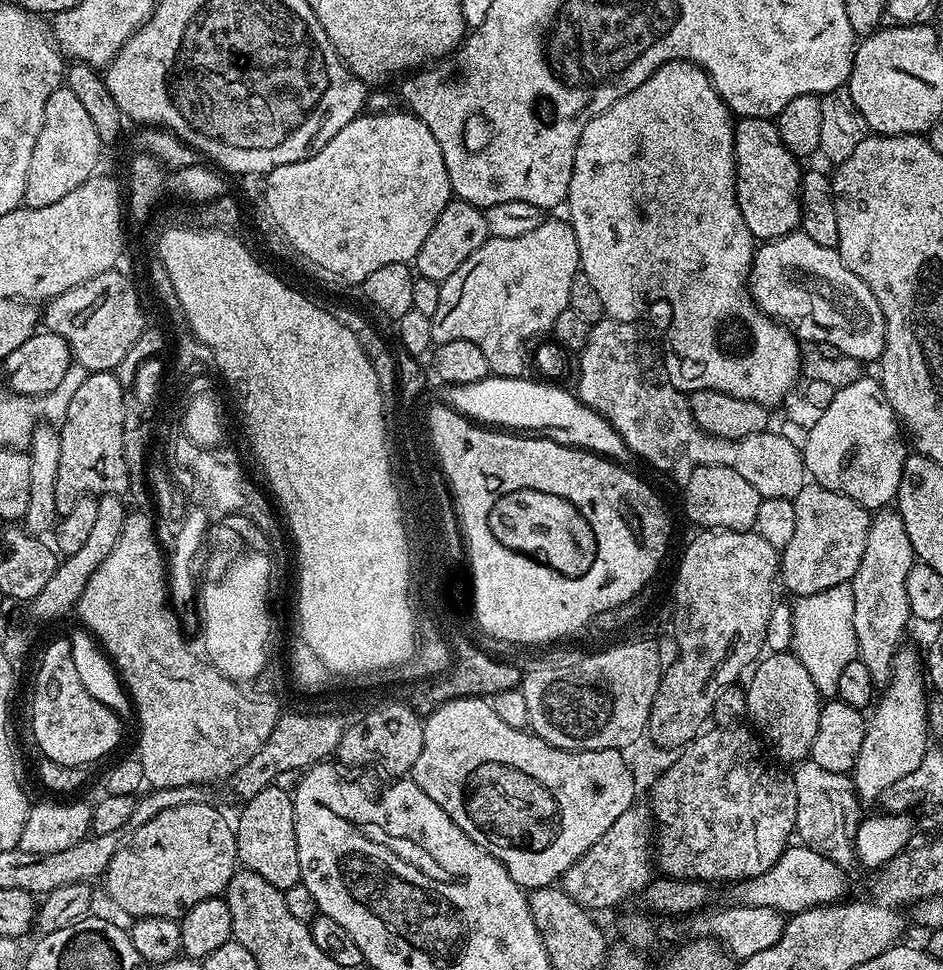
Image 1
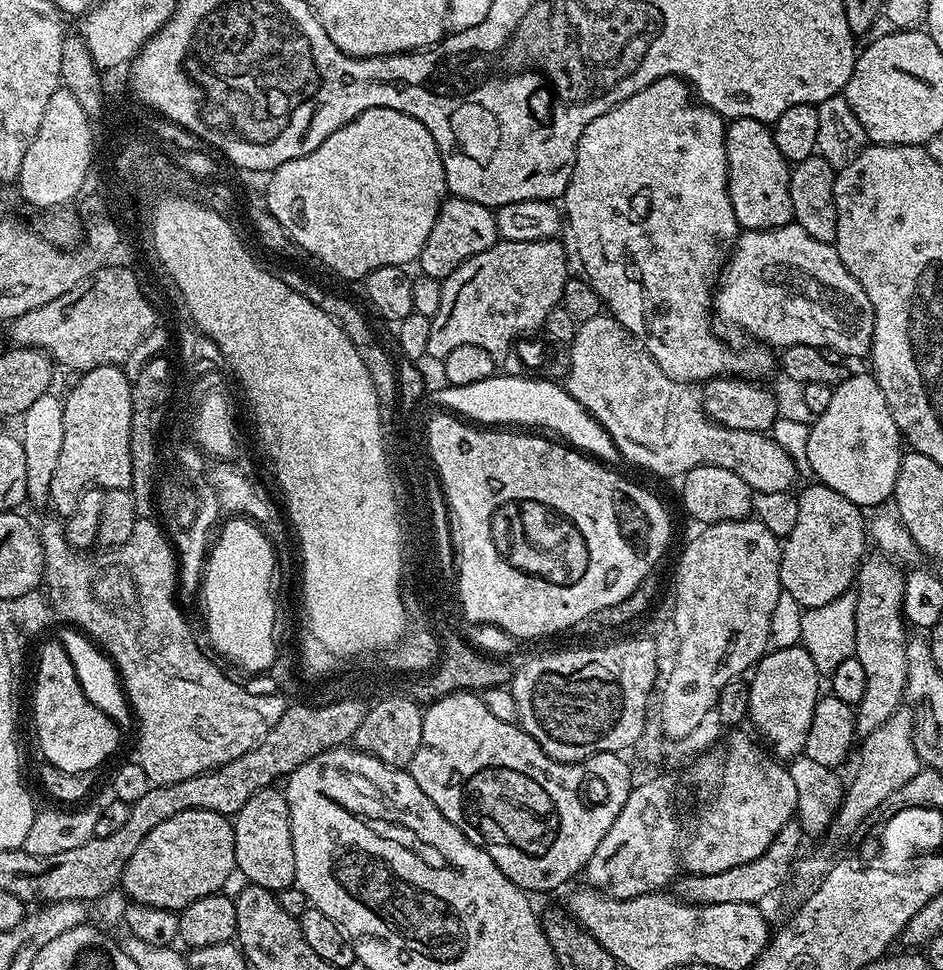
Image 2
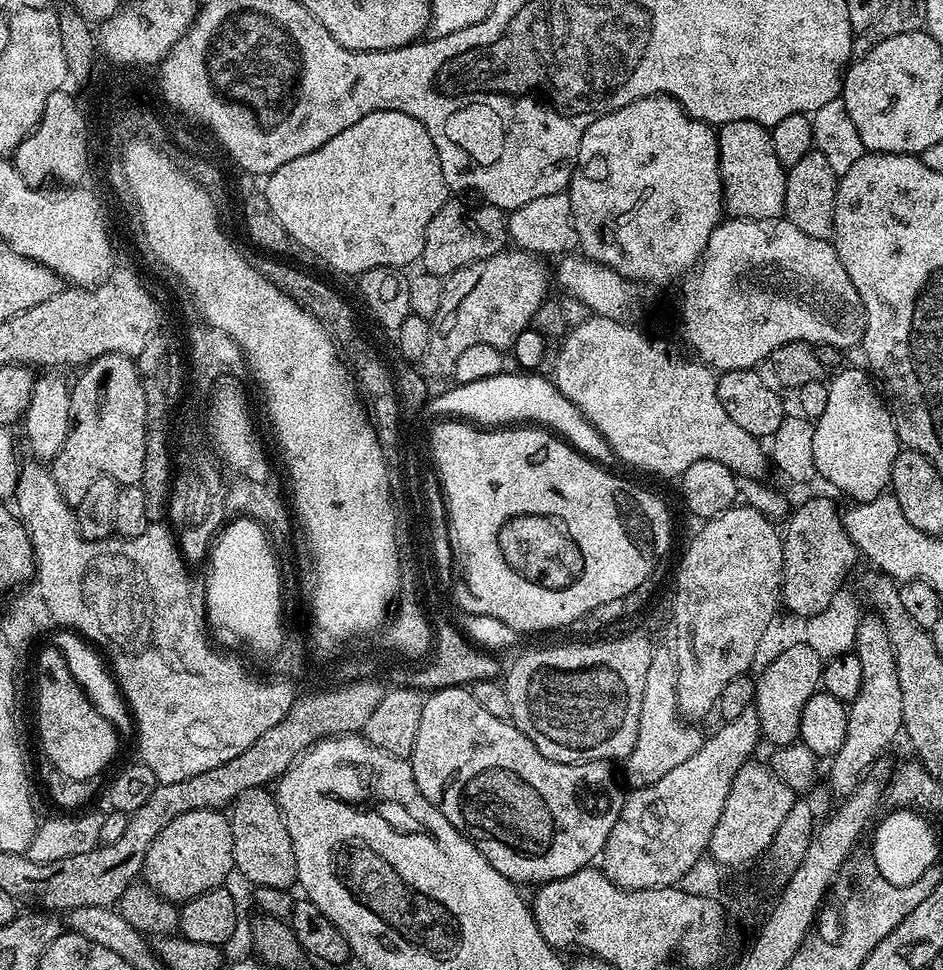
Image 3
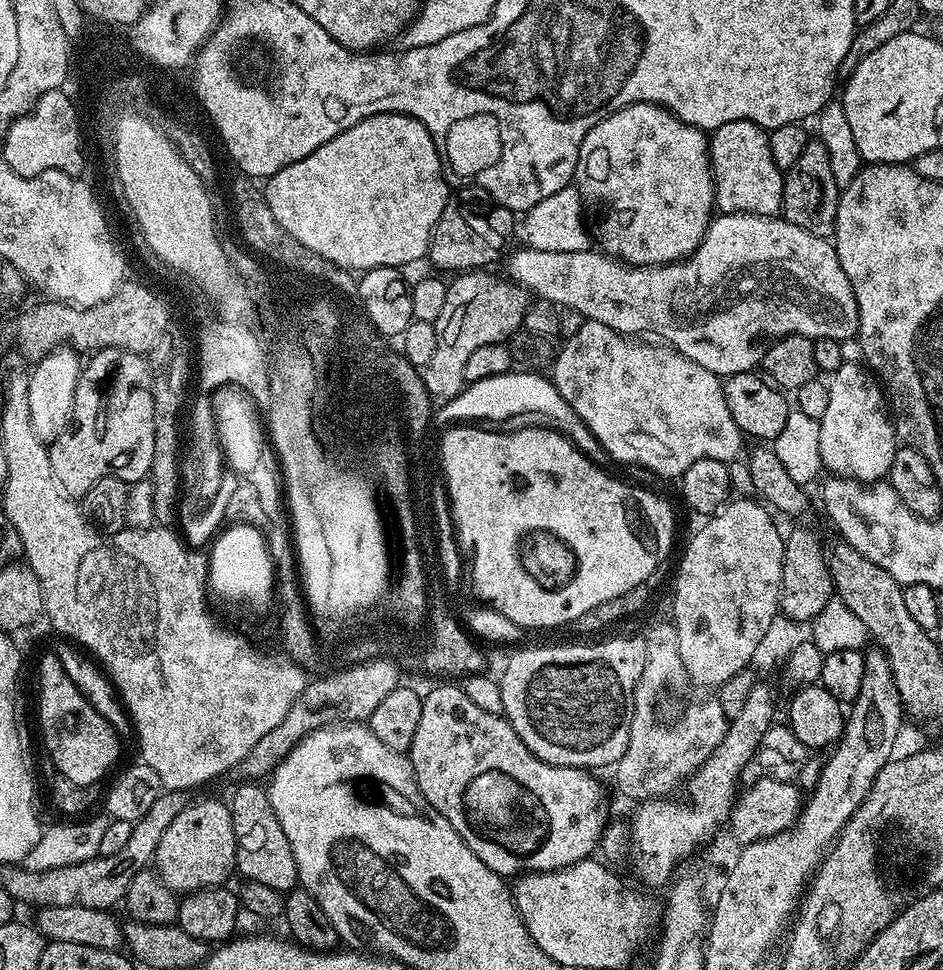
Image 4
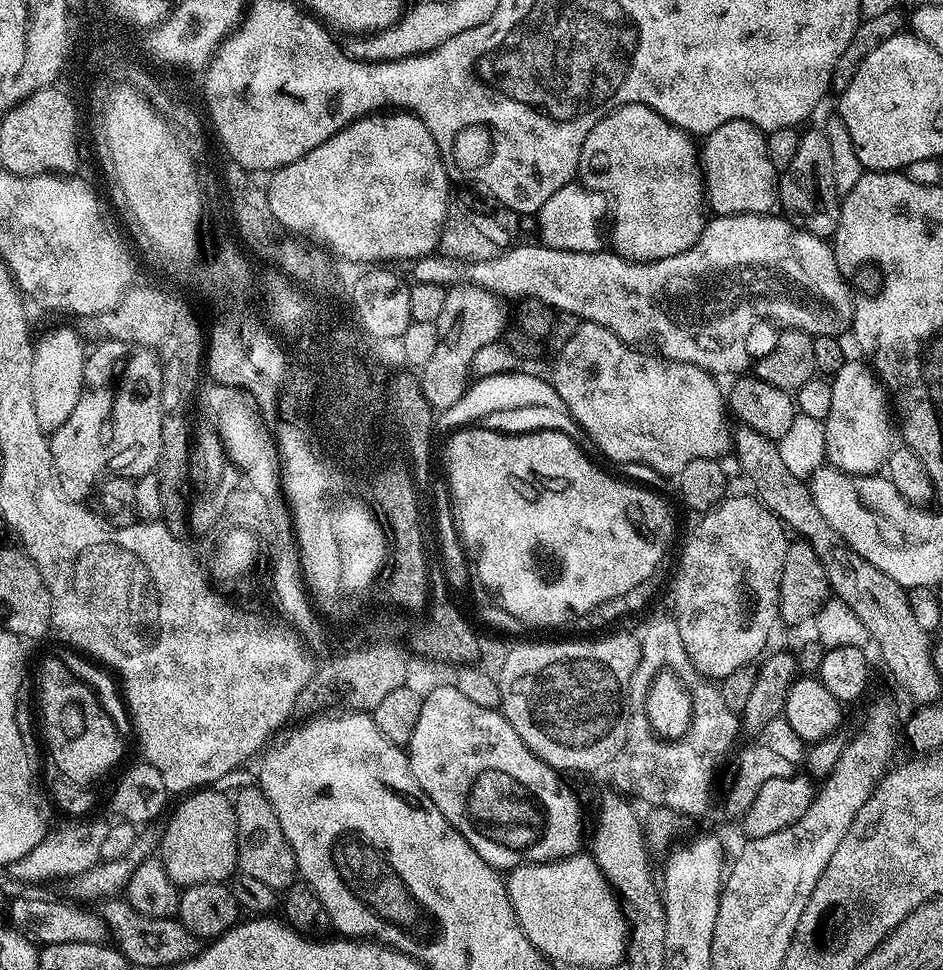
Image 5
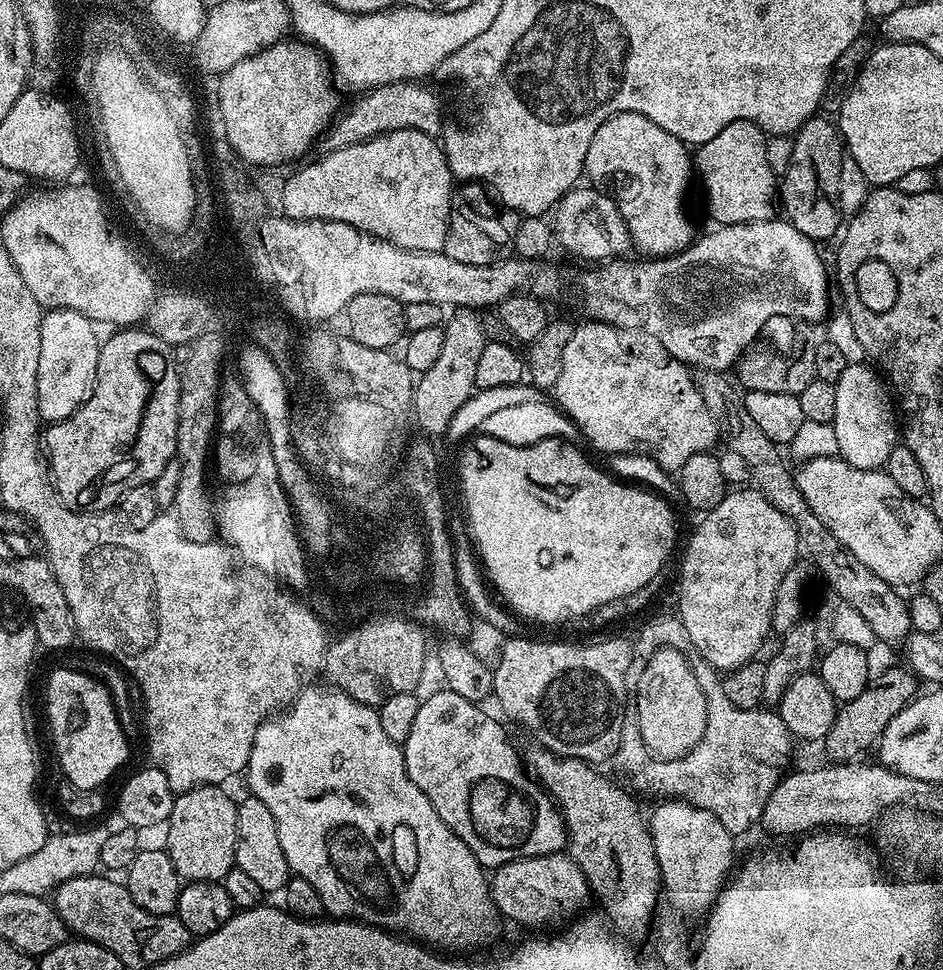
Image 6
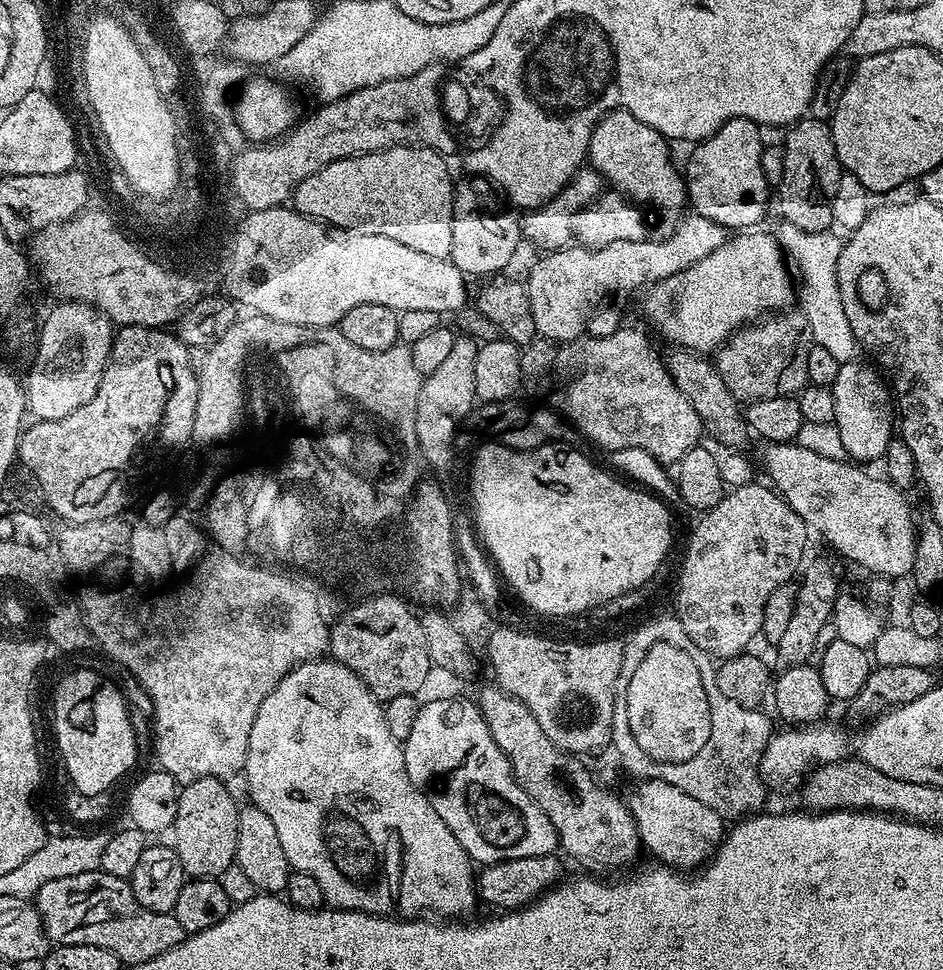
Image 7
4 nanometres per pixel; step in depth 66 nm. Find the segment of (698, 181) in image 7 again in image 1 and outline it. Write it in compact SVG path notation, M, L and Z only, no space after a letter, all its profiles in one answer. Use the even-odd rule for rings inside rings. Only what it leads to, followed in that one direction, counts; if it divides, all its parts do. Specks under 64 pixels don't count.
M741 116L735 121L736 201L750 234L760 242L777 240L800 227L801 161L782 142L775 123L757 116Z

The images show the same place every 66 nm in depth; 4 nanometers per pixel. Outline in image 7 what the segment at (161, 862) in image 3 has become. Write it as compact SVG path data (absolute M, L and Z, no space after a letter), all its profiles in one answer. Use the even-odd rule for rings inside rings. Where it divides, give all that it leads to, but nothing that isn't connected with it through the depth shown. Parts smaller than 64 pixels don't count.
M218 776L192 780L180 788L178 810L170 829L171 843L188 878L219 878L226 866L235 864L238 846L238 814L240 808Z

